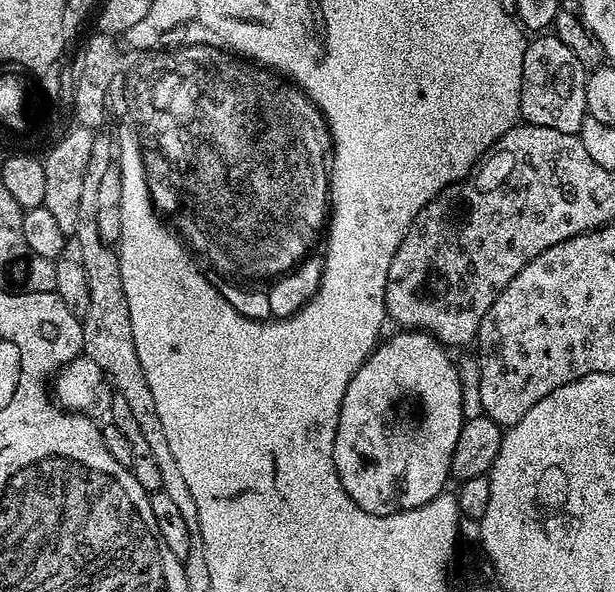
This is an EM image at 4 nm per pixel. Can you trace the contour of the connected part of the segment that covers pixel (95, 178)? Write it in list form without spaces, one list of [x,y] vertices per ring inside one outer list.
[[[97,134],[93,137],[91,162],[87,166],[87,174],[83,178],[83,194],[79,198],[79,226],[75,233],[79,259],[87,270],[87,284],[91,286],[91,306],[83,317],[83,355],[91,358],[99,370],[108,376],[110,385],[116,395],[122,396],[131,409],[131,415],[139,422],[143,435],[151,446],[155,462],[159,465],[159,474],[163,477],[161,491],[165,492],[179,506],[183,518],[196,521],[195,498],[191,498],[191,490],[179,470],[179,462],[175,462],[175,454],[171,454],[171,446],[167,442],[167,434],[163,430],[163,422],[159,418],[159,410],[155,410],[155,398],[151,398],[151,386],[147,386],[147,378],[143,378],[143,366],[139,366],[139,354],[135,354],[135,338],[131,334],[131,314],[127,306],[127,294],[123,290],[123,274],[121,273],[121,257],[111,249],[110,241],[102,236],[99,222],[95,220],[99,203],[99,184],[103,182],[103,174],[115,164],[115,140],[109,136]]]

